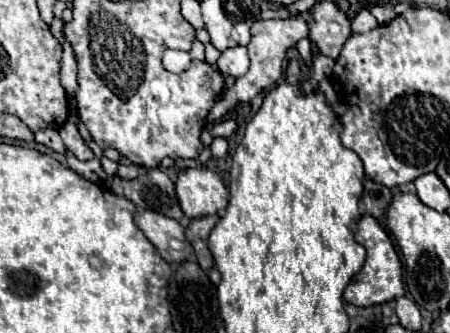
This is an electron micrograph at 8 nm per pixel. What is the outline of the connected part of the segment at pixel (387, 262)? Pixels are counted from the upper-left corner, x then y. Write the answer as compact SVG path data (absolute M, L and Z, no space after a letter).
M364 215L358 223L358 231L356 231L356 241L360 245L364 245L366 249L366 263L360 269L360 273L350 281L350 285L344 291L344 299L350 305L356 307L370 307L370 305L378 305L378 303L386 303L392 301L396 297L404 295L404 287L402 287L402 265L400 259L394 251L392 239L386 235L386 231L376 223L376 219Z

